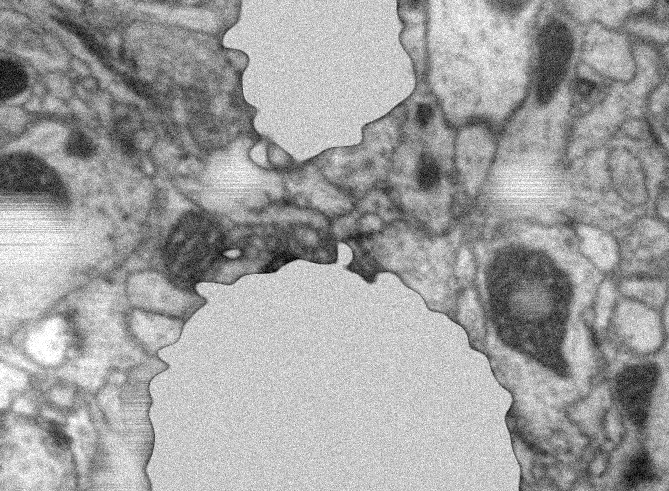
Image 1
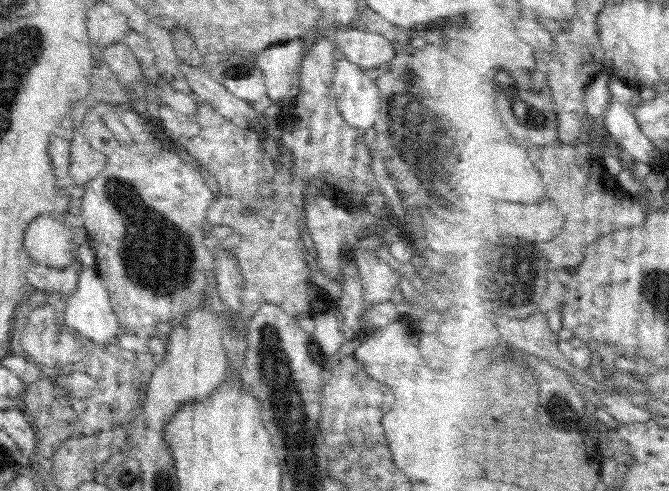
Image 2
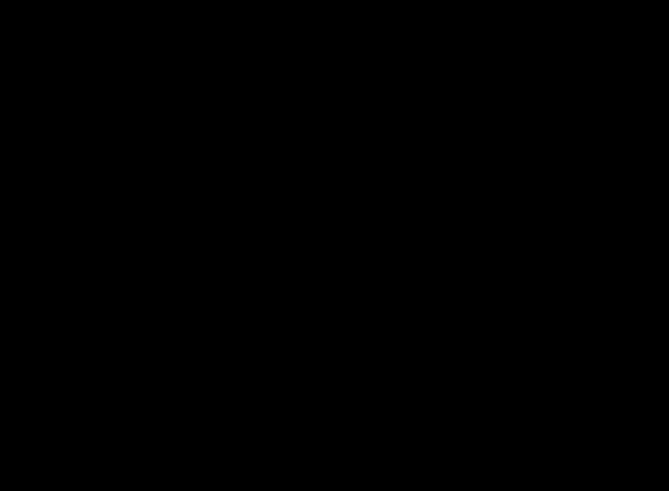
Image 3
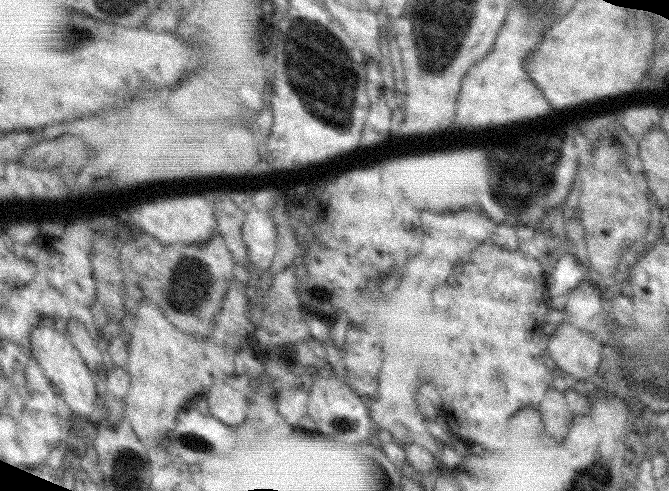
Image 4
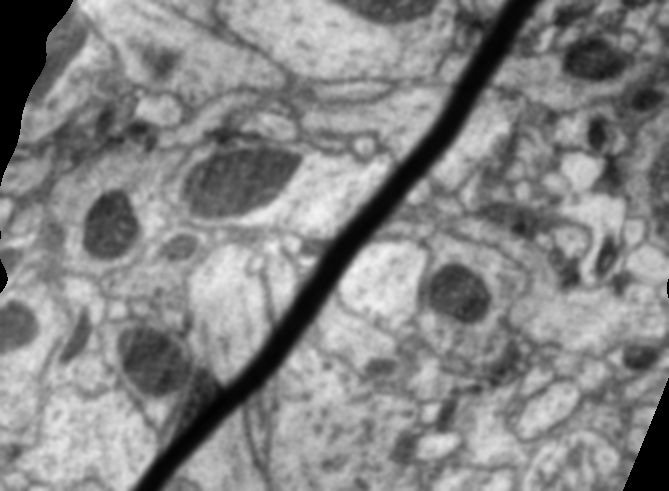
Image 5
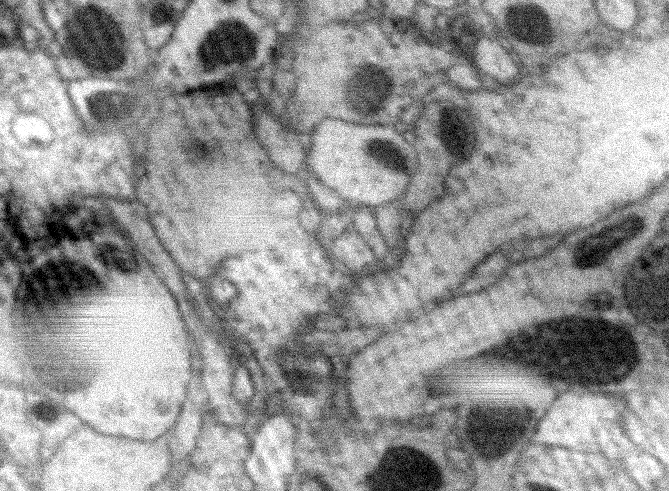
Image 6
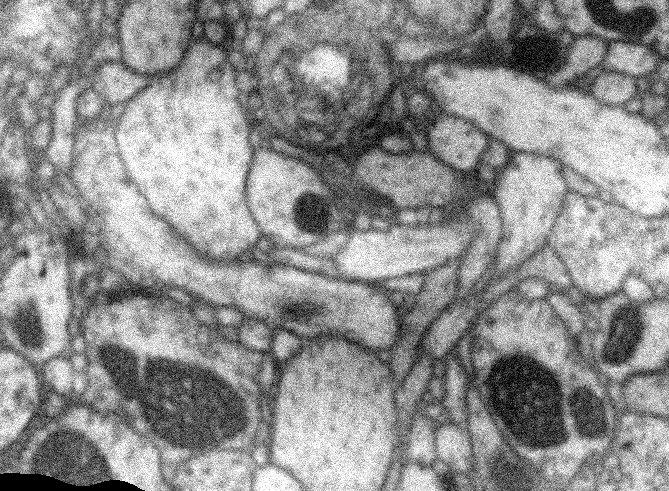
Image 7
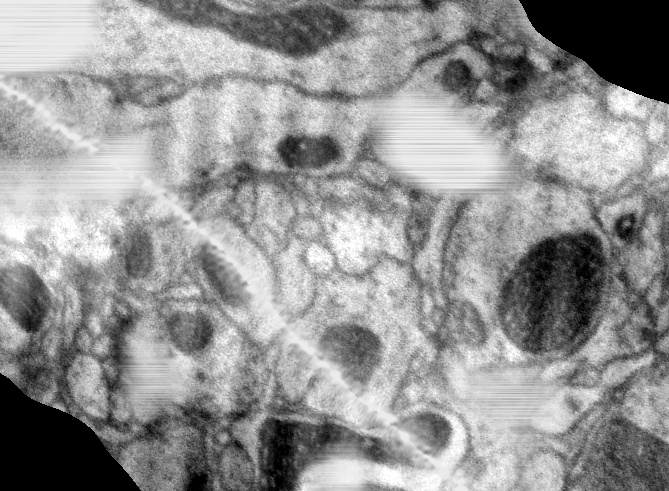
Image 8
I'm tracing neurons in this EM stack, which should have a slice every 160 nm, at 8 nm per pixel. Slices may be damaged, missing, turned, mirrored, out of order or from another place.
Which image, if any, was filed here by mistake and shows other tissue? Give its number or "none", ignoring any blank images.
7

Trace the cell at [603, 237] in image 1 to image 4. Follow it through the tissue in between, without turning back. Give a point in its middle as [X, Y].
[566, 273]

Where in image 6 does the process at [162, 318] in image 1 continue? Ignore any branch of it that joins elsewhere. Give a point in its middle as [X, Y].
[367, 164]

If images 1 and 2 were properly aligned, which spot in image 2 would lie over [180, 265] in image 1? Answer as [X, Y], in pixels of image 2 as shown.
[517, 249]

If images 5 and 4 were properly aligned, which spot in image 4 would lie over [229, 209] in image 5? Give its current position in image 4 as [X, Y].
[301, 74]

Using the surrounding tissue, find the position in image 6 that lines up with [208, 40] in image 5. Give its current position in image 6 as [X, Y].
[193, 451]

